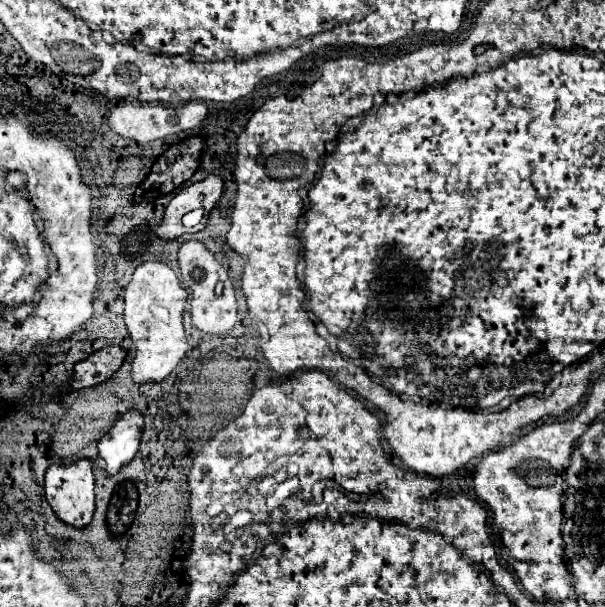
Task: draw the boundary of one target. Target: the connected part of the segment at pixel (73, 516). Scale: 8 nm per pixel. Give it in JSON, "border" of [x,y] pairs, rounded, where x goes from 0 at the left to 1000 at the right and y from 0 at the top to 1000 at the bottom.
{"border":[[[132,755],[126,761],[99,758],[99,761],[83,764],[76,774],[76,794],[73,794],[76,824],[93,843],[93,850],[102,860],[119,863],[122,870],[139,870],[142,863],[149,863],[152,847],[155,847],[155,801],[159,801],[155,764],[159,761],[149,755]]]}

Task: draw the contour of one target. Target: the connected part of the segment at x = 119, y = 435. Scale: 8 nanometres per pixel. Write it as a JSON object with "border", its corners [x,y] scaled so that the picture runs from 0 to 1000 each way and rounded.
{"border":[[[225,672],[212,675],[182,705],[179,718],[162,728],[162,748],[175,761],[175,778],[192,781],[205,764],[212,764],[225,745],[235,722],[238,682]]]}

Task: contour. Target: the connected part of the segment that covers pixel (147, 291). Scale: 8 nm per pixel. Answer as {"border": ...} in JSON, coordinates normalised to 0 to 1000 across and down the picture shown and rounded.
{"border":[[[241,428],[221,445],[205,494],[208,494],[205,527],[225,567],[225,586],[218,593],[221,629],[235,633],[235,629],[261,629],[278,623],[311,577],[304,537],[301,537],[301,514],[311,494],[311,481],[301,474],[294,455],[278,435],[264,428]]]}

